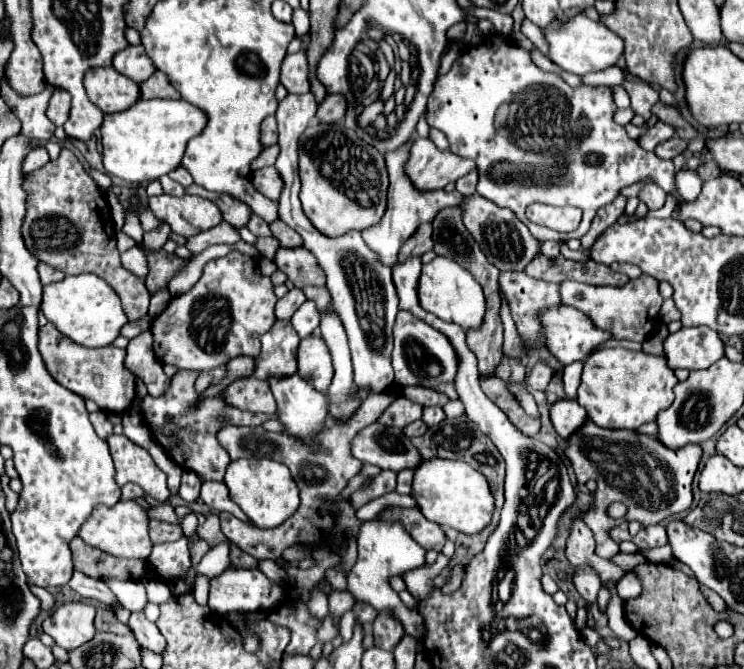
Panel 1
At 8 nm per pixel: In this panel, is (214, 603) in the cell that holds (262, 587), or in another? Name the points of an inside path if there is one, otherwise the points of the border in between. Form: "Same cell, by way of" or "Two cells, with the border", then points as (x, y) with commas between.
Same cell, by way of (244, 602)

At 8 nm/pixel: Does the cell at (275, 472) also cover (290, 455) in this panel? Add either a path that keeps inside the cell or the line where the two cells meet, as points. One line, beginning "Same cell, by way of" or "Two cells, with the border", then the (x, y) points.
Two cells, with the border (238, 459), (253, 457), (267, 459), (271, 458), (273, 461), (284, 463), (289, 468), (293, 481), (295, 481), (297, 487), (299, 488), (300, 504)

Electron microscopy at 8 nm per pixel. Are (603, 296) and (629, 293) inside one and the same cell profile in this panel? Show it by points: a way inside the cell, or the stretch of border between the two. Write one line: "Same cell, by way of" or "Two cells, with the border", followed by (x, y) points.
Same cell, by way of (616, 297)

